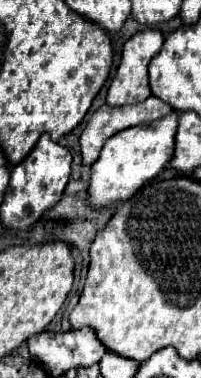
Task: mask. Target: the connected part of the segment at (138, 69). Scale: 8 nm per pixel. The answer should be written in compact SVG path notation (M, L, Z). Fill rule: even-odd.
M144 29L132 35L122 49L122 61L108 87L106 103L112 107L140 103L150 97L148 63L164 43L164 35L158 29Z

